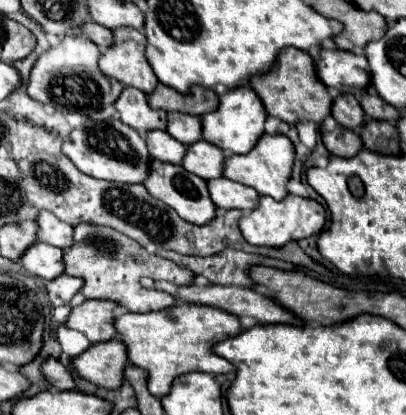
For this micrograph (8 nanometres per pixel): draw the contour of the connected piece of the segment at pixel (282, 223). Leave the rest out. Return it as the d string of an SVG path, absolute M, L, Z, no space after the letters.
M292 194L286 196L282 202L276 202L270 196L260 196L260 206L240 218L240 230L248 244L272 248L280 248L292 240L302 240L310 238L312 234L320 234L324 224L326 224L326 210L320 202Z

